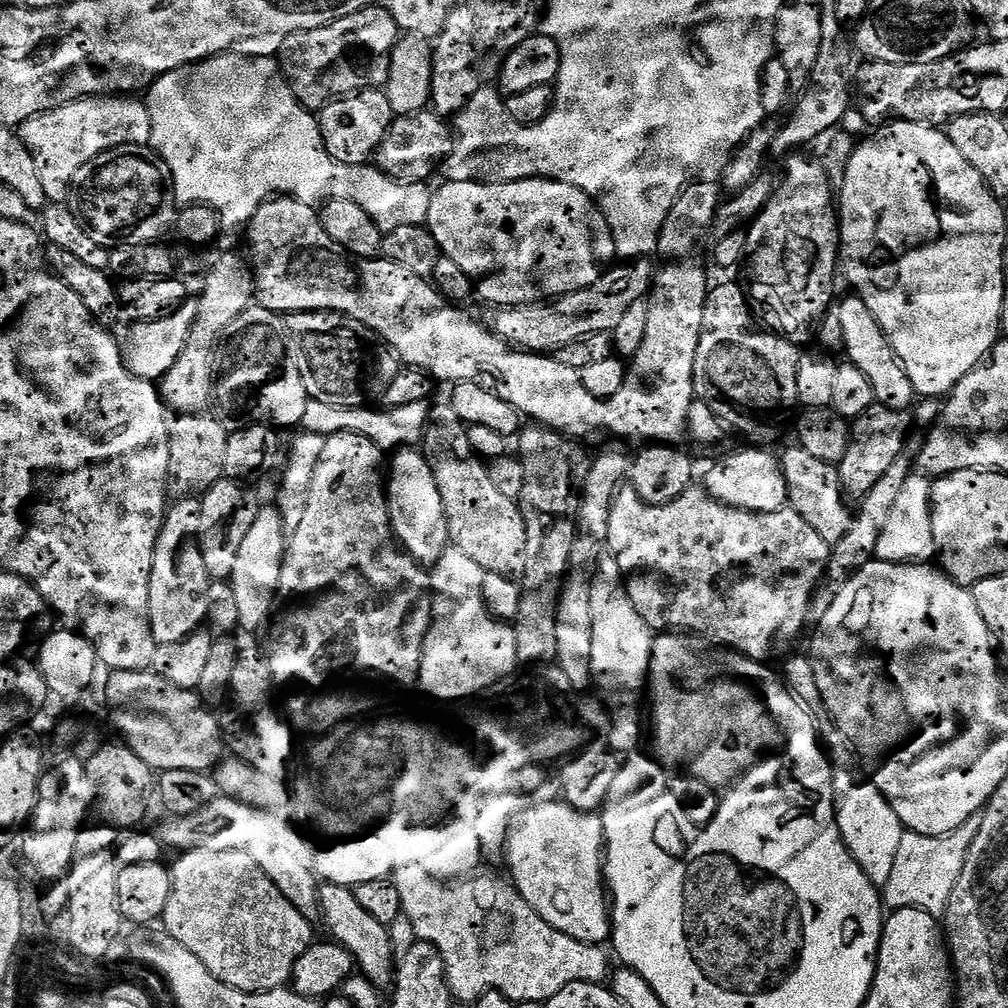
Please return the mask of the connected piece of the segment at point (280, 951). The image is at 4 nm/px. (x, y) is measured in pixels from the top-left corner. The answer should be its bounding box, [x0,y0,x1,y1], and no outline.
[162,852,314,994]

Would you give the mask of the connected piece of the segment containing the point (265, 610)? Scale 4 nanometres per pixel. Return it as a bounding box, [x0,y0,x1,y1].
[231,506,286,632]

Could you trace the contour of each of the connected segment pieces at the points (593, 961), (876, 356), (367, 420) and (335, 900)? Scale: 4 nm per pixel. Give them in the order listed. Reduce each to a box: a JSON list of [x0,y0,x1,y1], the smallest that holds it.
[[394,866,610,1006],[835,294,914,409],[299,400,430,450],[319,884,398,990]]

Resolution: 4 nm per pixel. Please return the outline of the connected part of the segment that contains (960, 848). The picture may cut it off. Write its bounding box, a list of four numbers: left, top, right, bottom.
[882,819,980,918]

